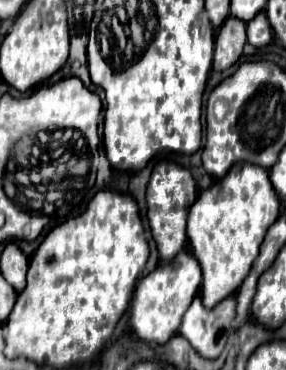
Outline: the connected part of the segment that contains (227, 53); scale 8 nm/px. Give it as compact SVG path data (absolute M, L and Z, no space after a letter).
M227 18L223 26L217 32L215 38L215 56L213 56L213 68L225 70L231 64L239 60L243 54L243 46L247 42L245 36L245 22L239 22L239 18Z

